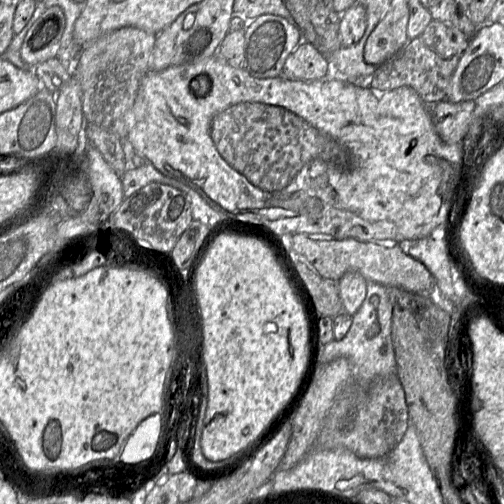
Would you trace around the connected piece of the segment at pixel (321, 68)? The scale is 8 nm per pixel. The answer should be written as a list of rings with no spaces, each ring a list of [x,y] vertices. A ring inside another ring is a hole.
[[[303,41],[287,57],[282,76],[290,80],[317,80],[325,77],[329,63],[311,43]]]

